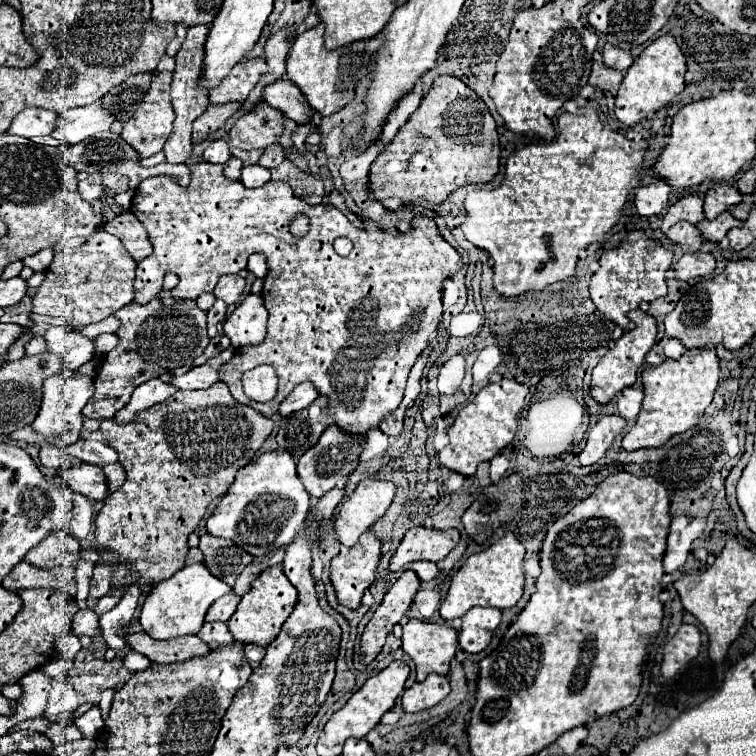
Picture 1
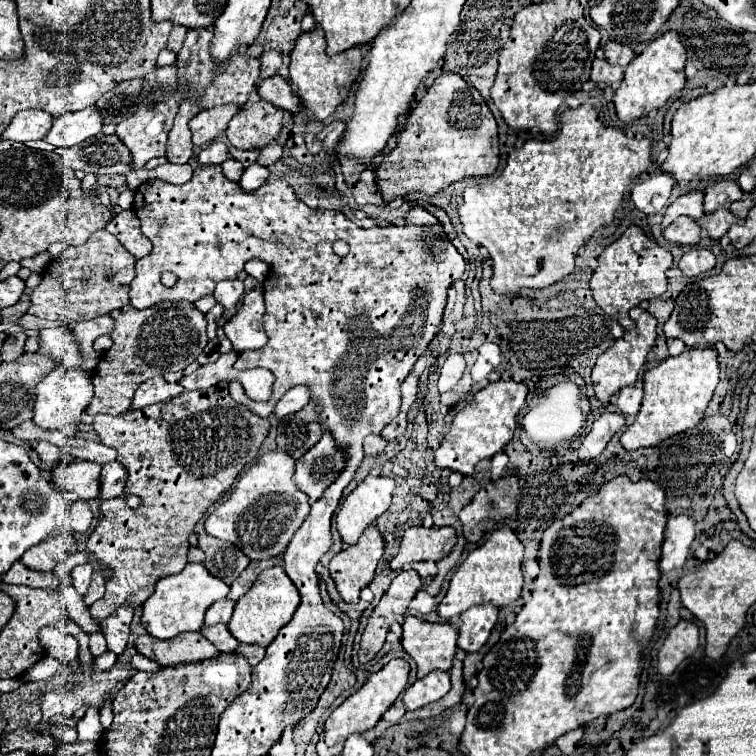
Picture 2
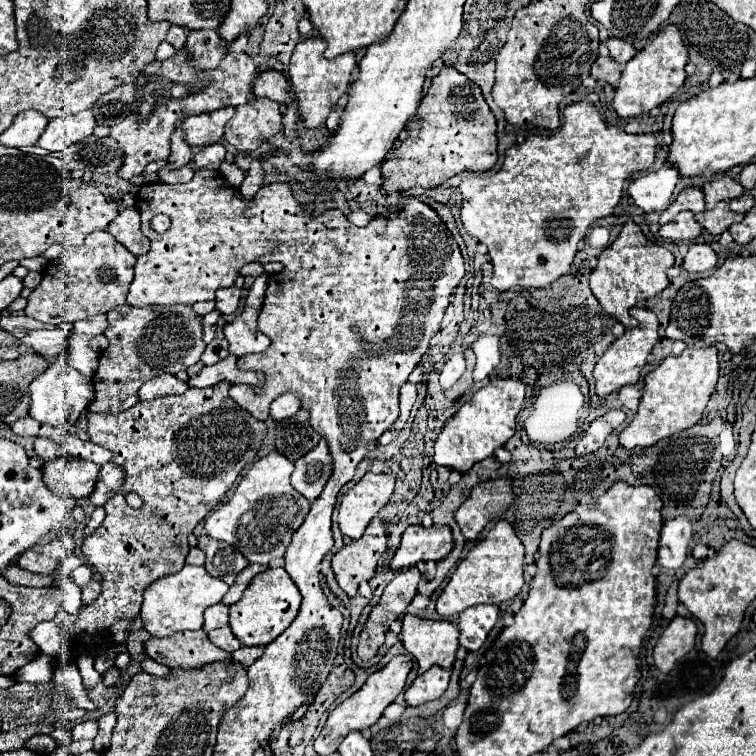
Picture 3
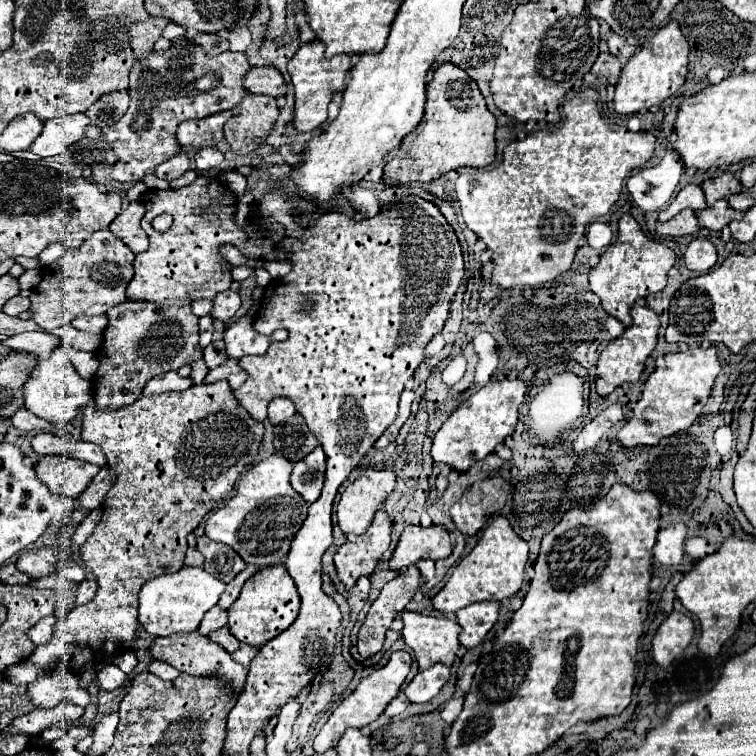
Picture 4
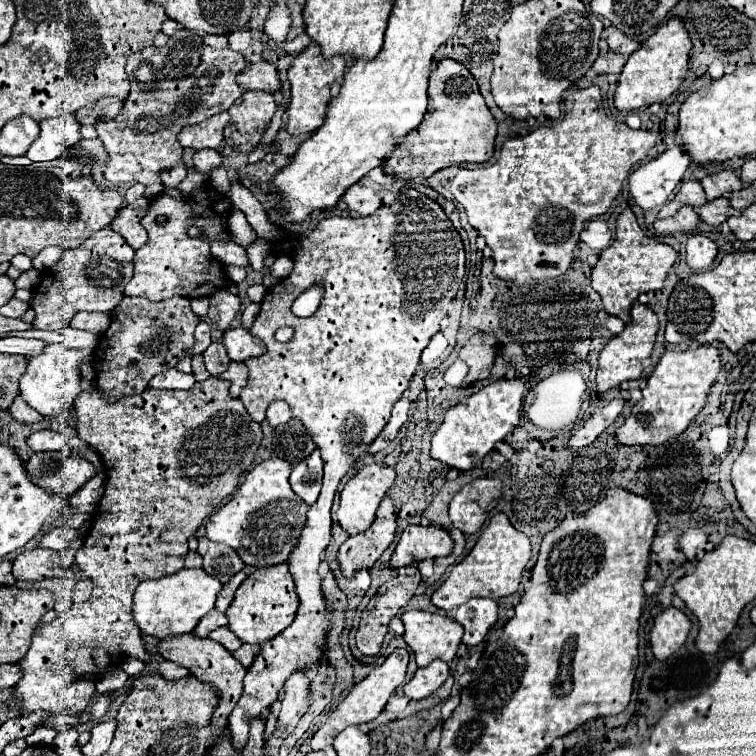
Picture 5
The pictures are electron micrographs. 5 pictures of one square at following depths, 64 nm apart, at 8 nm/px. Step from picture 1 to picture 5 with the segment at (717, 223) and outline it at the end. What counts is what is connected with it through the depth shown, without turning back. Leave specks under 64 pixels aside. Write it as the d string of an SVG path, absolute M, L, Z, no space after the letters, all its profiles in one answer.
M716 198L716 200L712 200L712 202L706 202L704 206L698 206L696 212L698 212L700 220L706 222L706 224L710 224L710 226L720 226L722 222L726 222L728 216L738 214L738 212L730 206L730 202L728 202L726 198Z

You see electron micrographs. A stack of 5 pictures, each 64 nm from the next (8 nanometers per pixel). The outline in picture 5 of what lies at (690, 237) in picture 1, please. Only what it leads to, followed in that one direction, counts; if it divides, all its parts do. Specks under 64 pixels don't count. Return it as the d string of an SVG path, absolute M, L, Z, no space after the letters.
M684 206L680 208L674 216L664 218L664 220L656 220L654 222L654 230L658 234L674 234L674 232L692 232L698 226L700 218L696 216L692 206Z

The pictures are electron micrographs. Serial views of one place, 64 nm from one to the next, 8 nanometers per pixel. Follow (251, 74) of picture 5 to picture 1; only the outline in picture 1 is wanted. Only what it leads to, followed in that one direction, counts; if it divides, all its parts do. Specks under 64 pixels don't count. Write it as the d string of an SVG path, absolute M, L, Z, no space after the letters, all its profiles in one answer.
M276 80L268 84L262 92L262 100L272 108L284 112L284 116L294 120L296 124L304 124L312 116L312 108L290 80Z

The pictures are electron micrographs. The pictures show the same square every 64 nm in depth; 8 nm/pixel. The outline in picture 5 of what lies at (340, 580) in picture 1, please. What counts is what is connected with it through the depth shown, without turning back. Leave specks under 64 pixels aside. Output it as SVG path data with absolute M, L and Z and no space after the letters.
M384 496L372 528L350 536L338 550L338 562L346 578L350 578L360 568L372 568L372 564L382 556L382 552L392 544L398 528L398 514L394 510L392 498Z

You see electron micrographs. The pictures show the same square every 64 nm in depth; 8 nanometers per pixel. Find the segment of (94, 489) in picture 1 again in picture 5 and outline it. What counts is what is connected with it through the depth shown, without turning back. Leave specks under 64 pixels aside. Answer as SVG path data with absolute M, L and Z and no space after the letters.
M68 450L34 452L24 462L24 468L36 486L66 496L72 496L96 474L96 468L86 458L74 456Z

